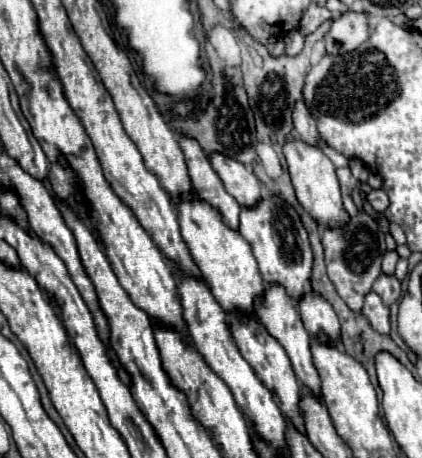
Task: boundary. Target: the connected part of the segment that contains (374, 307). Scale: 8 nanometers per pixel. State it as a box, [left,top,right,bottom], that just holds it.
[362,291,390,333]

